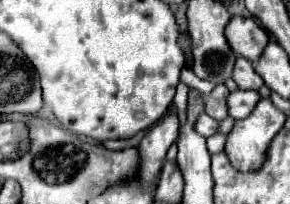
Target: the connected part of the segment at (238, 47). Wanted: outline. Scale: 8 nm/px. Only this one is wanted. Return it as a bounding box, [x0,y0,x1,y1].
[226,17,268,61]

